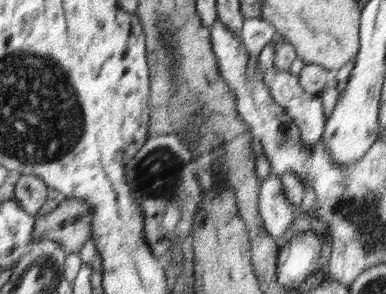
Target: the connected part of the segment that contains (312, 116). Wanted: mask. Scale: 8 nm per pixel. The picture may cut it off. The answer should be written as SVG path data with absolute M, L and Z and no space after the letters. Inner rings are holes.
M276 42L265 44L257 56L257 64L262 69L262 78L264 85L270 89L271 97L276 104L286 109L288 118L299 126L301 141L311 149L323 135L326 124L326 115L322 106L322 99L318 95L307 93L298 83L298 76L290 74L289 70L274 70Z

